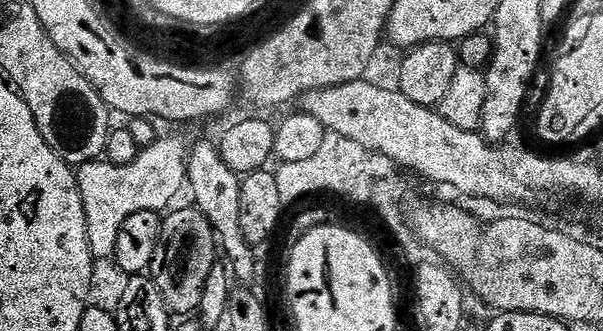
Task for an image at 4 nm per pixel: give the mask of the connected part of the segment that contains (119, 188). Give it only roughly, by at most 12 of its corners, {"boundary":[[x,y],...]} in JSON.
{"boundary":[[158,137],[127,165],[76,168],[94,260],[127,217],[164,212],[190,144]]}

